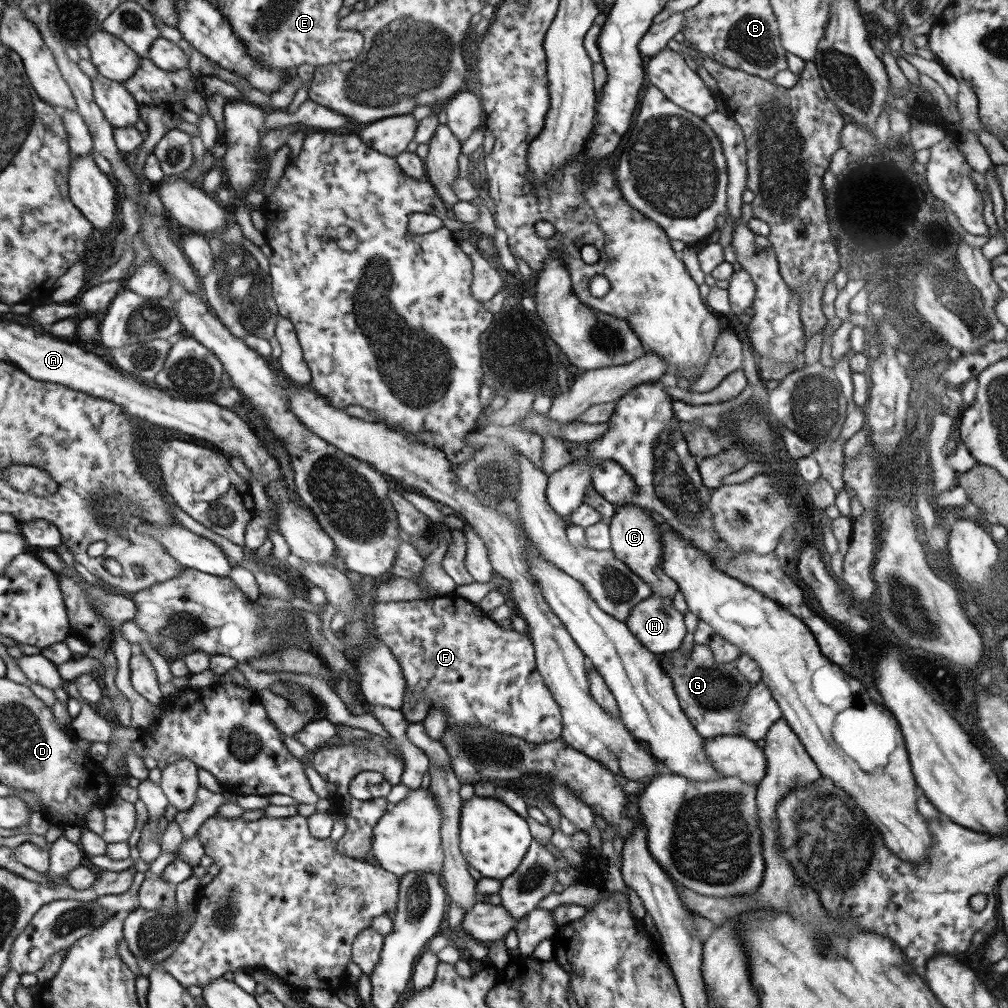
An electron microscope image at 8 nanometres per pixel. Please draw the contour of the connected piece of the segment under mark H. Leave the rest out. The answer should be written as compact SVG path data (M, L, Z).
M650 595L635 604L626 622L631 635L654 655L679 649L686 634L683 615L674 610L671 599Z

